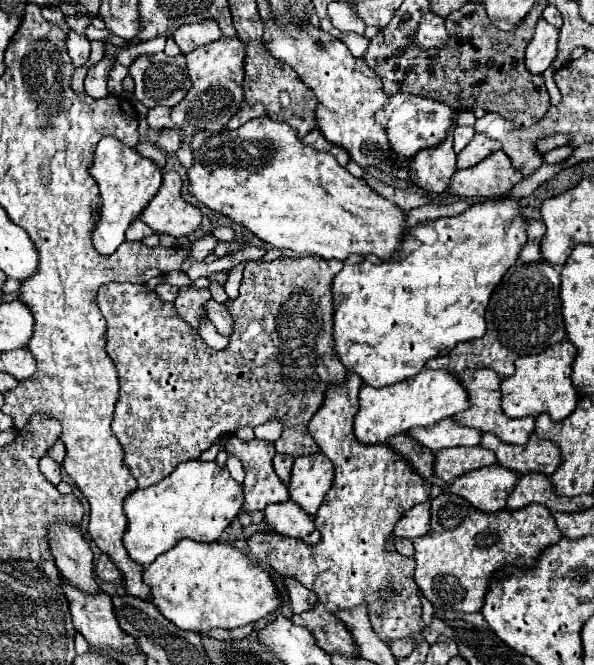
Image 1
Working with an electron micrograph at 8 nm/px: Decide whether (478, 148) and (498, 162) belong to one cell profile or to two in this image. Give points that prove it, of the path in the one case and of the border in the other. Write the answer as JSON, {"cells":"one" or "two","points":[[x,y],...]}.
{"cells":"two","points":[[459,170],[478,165],[488,155],[499,151],[501,148]]}

